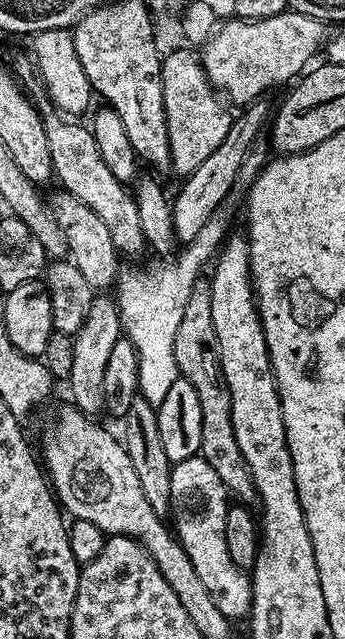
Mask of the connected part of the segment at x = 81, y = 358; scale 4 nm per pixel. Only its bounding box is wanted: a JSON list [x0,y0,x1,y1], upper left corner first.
[68,294,123,418]

